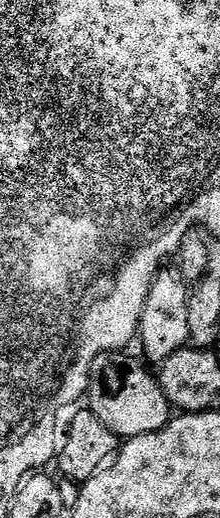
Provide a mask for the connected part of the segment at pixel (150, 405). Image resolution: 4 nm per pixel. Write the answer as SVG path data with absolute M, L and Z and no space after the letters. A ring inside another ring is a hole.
M123 351L102 353L91 368L91 381L87 384L86 404L93 415L109 427L120 439L130 439L156 433L166 427L173 416L173 406L162 393L158 376L146 369L142 360L134 361Z

